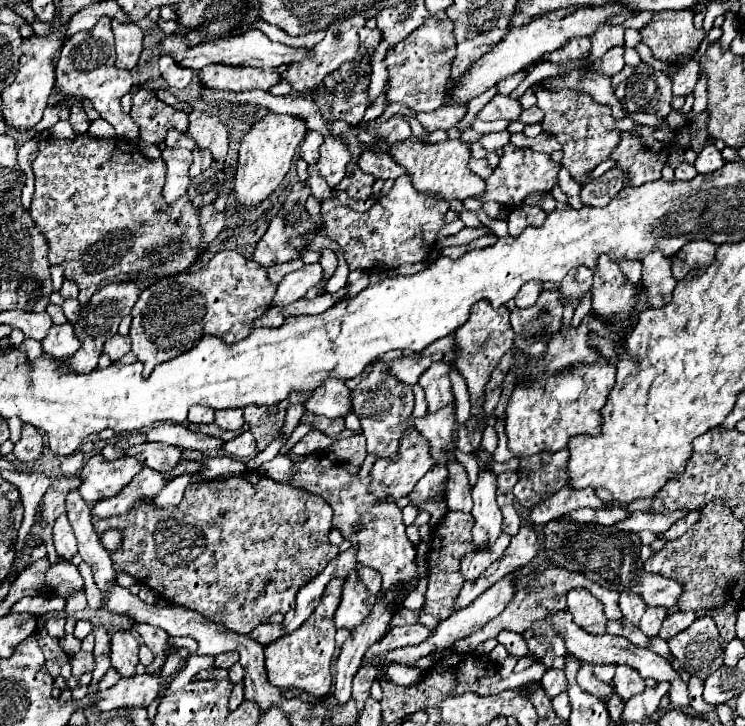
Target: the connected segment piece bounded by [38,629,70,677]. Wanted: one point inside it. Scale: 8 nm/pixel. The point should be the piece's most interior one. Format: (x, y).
(55, 657)

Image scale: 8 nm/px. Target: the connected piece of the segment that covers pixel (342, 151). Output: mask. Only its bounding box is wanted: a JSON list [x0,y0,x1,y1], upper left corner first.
[316,133,352,189]

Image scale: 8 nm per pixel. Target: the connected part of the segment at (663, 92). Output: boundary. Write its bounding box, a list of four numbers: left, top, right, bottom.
[624,63,672,119]

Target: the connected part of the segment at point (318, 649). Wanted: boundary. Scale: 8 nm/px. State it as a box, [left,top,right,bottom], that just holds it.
[264,579,344,697]

